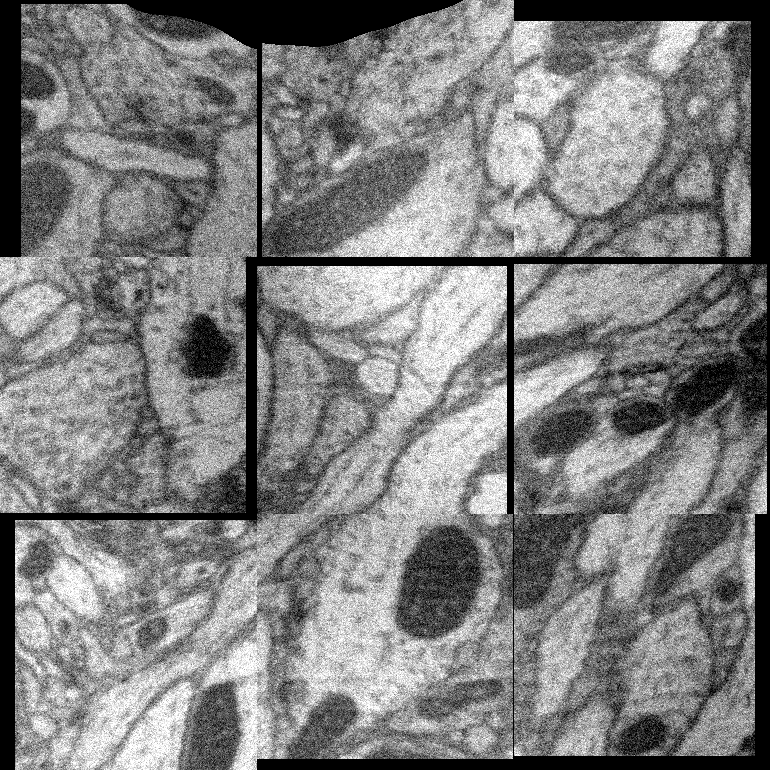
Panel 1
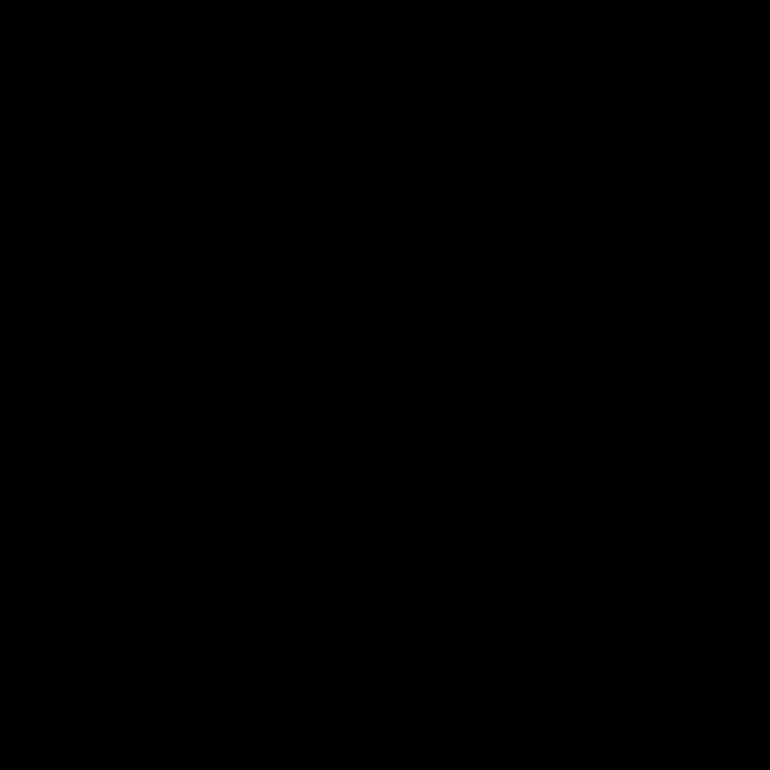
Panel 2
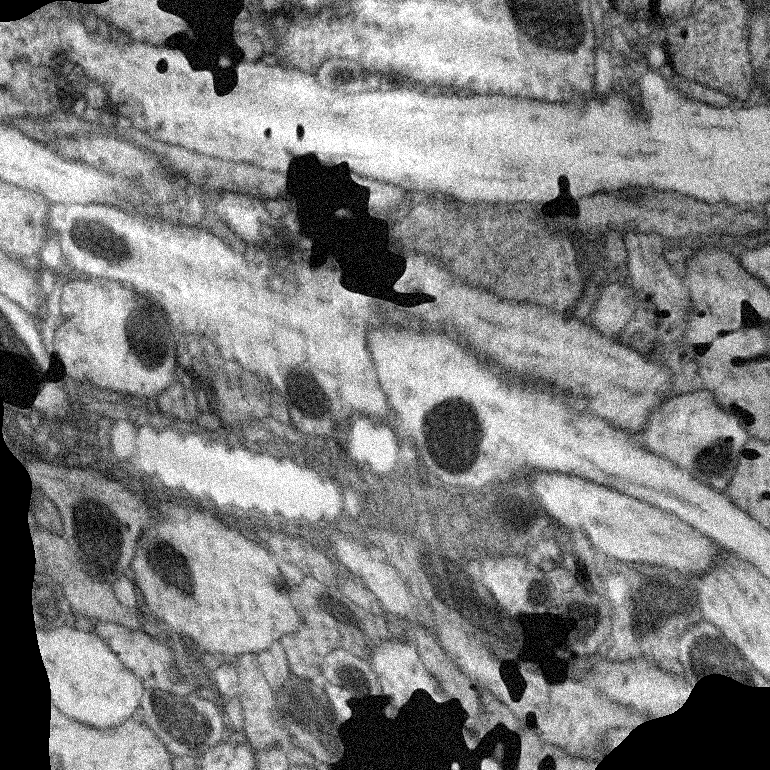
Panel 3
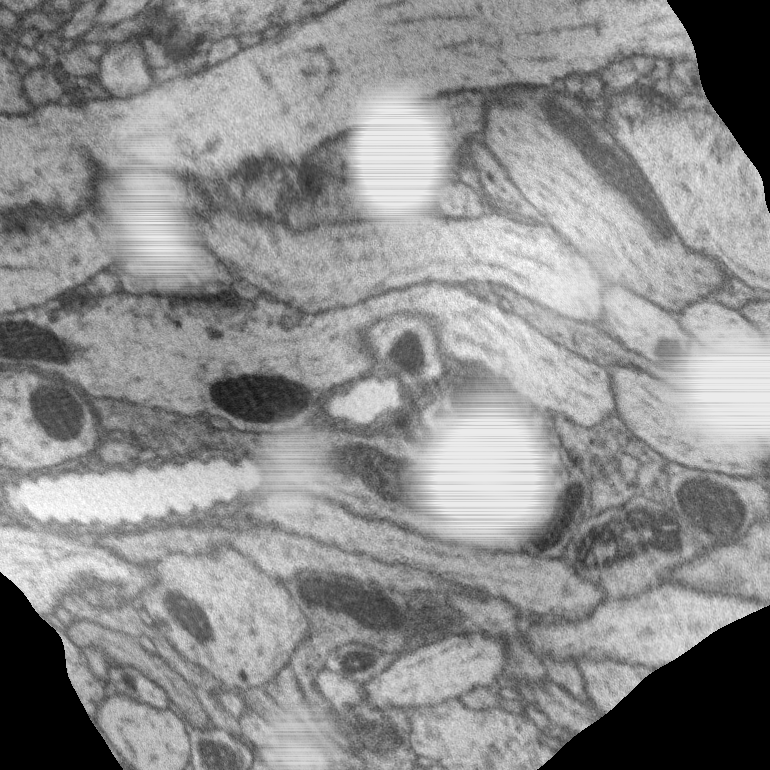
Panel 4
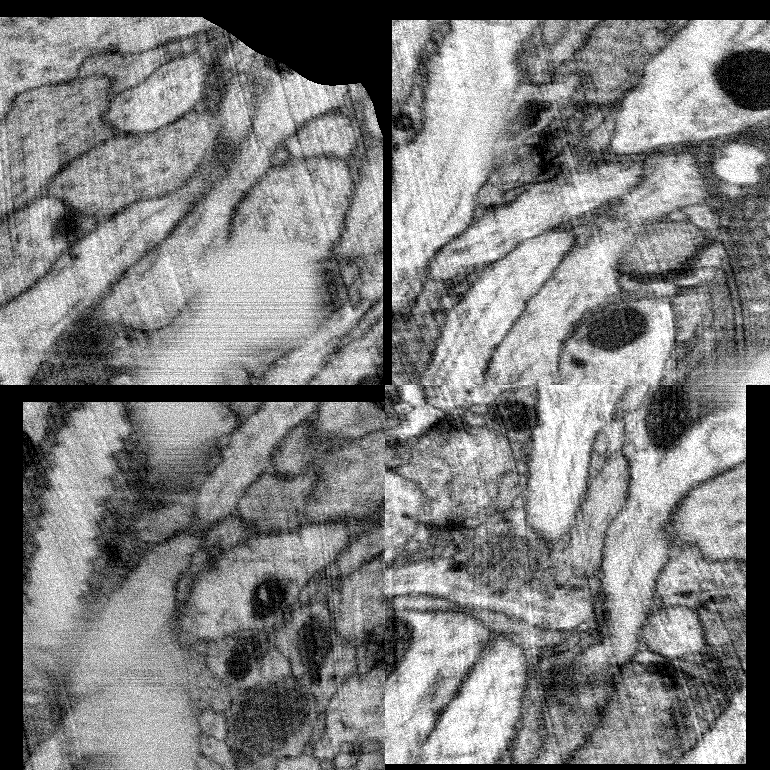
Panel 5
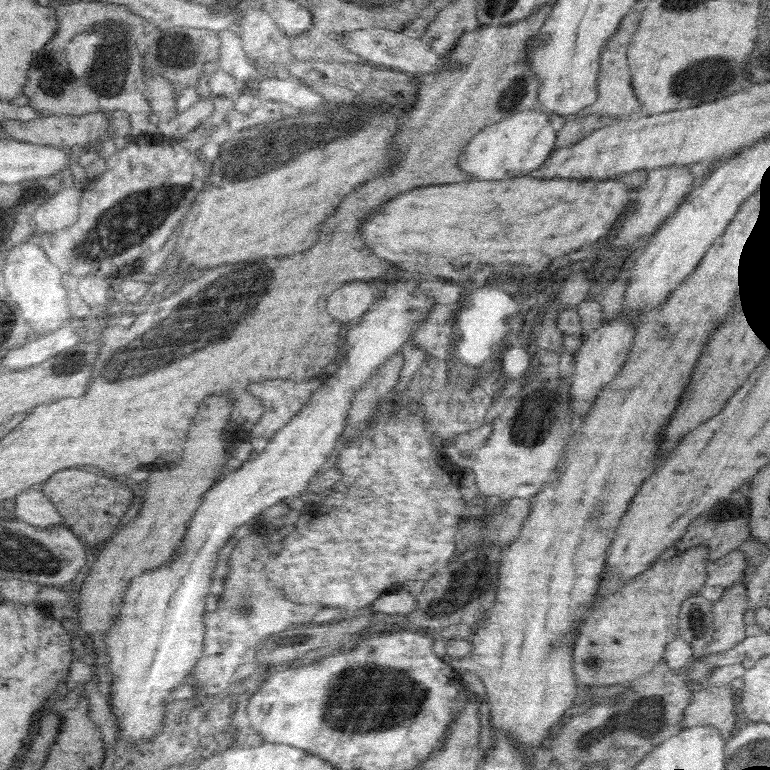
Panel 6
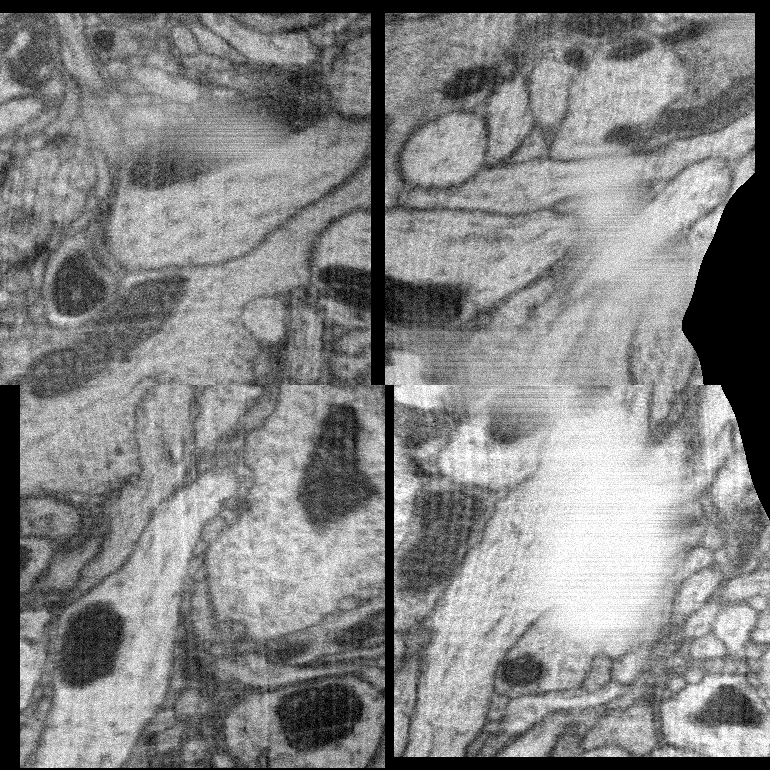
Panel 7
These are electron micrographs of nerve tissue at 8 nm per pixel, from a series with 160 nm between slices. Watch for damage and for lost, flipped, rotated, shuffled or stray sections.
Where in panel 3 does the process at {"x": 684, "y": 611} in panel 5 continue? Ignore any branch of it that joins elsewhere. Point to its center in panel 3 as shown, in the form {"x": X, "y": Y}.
{"x": 611, "y": 314}

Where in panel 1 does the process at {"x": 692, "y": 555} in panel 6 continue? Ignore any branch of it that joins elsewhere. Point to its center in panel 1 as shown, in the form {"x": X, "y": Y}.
{"x": 667, "y": 675}

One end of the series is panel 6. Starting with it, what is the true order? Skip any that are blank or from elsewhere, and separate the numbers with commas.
6, 7, 1, 4, 3, 5

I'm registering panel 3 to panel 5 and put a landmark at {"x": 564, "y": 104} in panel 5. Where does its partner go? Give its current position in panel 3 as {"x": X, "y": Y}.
{"x": 399, "y": 232}

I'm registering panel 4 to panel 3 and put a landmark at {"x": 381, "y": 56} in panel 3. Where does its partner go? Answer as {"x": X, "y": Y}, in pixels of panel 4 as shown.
{"x": 159, "y": 44}

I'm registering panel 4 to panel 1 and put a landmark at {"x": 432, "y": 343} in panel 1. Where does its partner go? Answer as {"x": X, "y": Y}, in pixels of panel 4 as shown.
{"x": 512, "y": 247}

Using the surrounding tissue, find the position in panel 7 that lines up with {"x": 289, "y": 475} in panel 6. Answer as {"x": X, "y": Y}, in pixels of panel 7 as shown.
{"x": 235, "y": 477}

